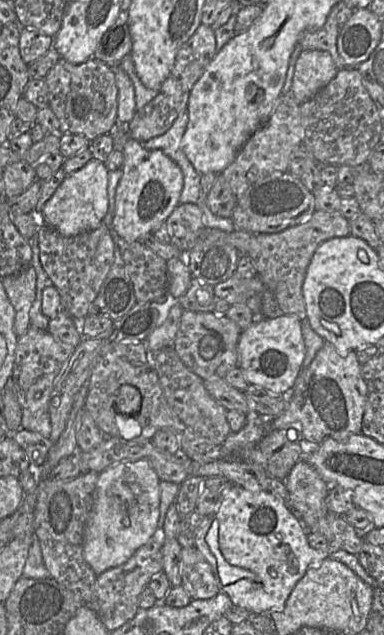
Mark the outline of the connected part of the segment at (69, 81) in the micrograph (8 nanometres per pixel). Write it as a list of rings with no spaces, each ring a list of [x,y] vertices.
[[[61,58],[44,79],[49,90],[49,107],[60,122],[62,134],[81,134],[93,141],[108,134],[117,122],[118,88],[115,73],[104,62],[90,58],[75,65]]]

